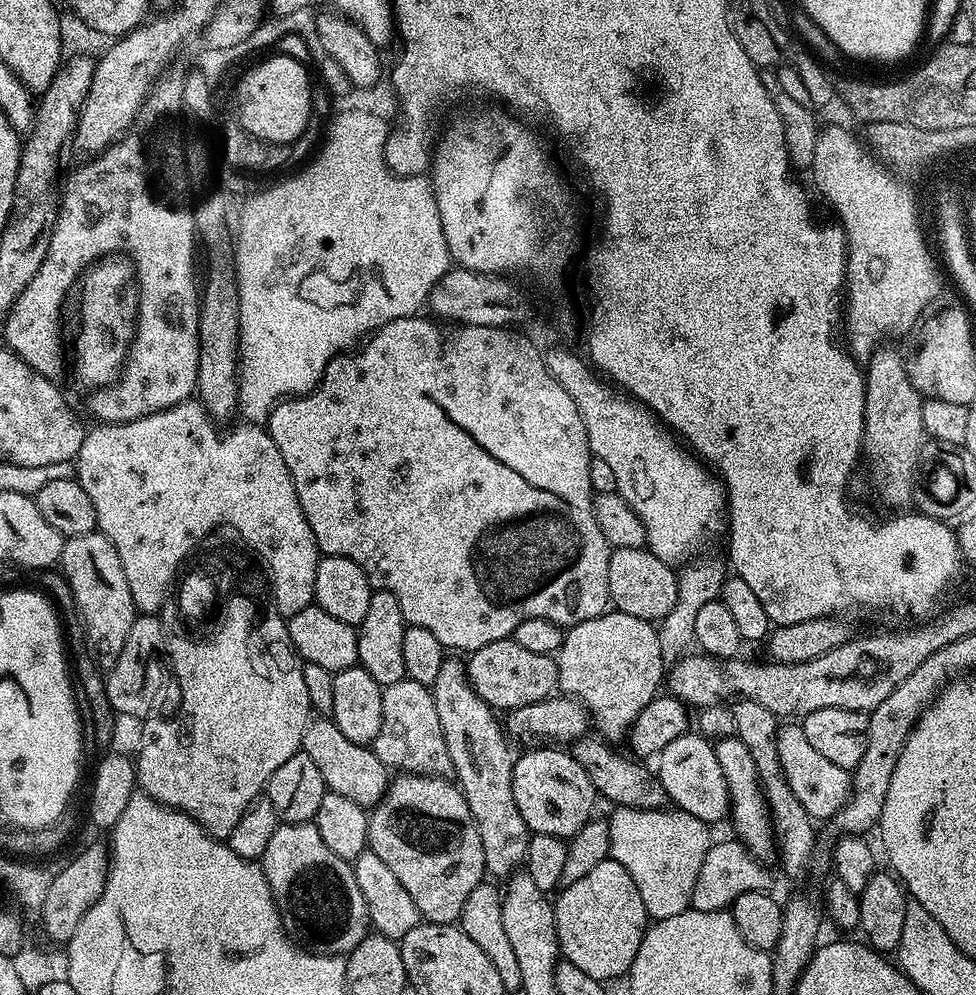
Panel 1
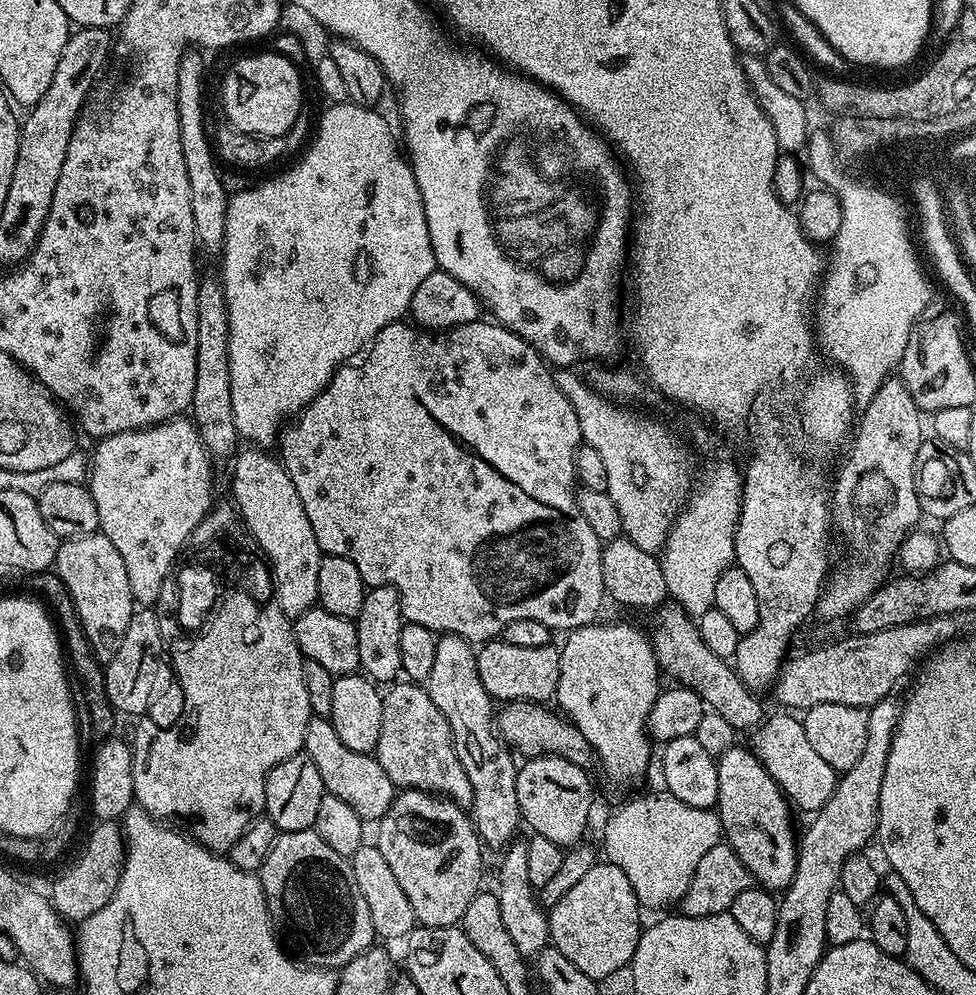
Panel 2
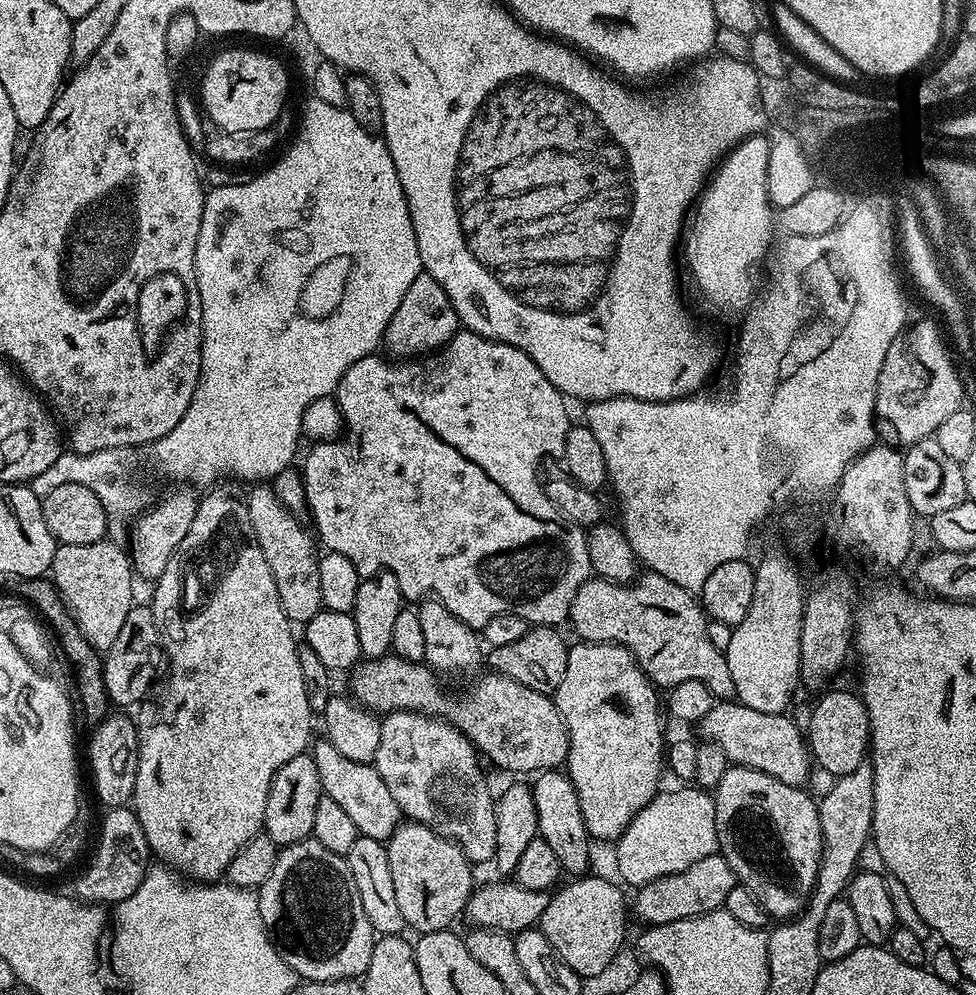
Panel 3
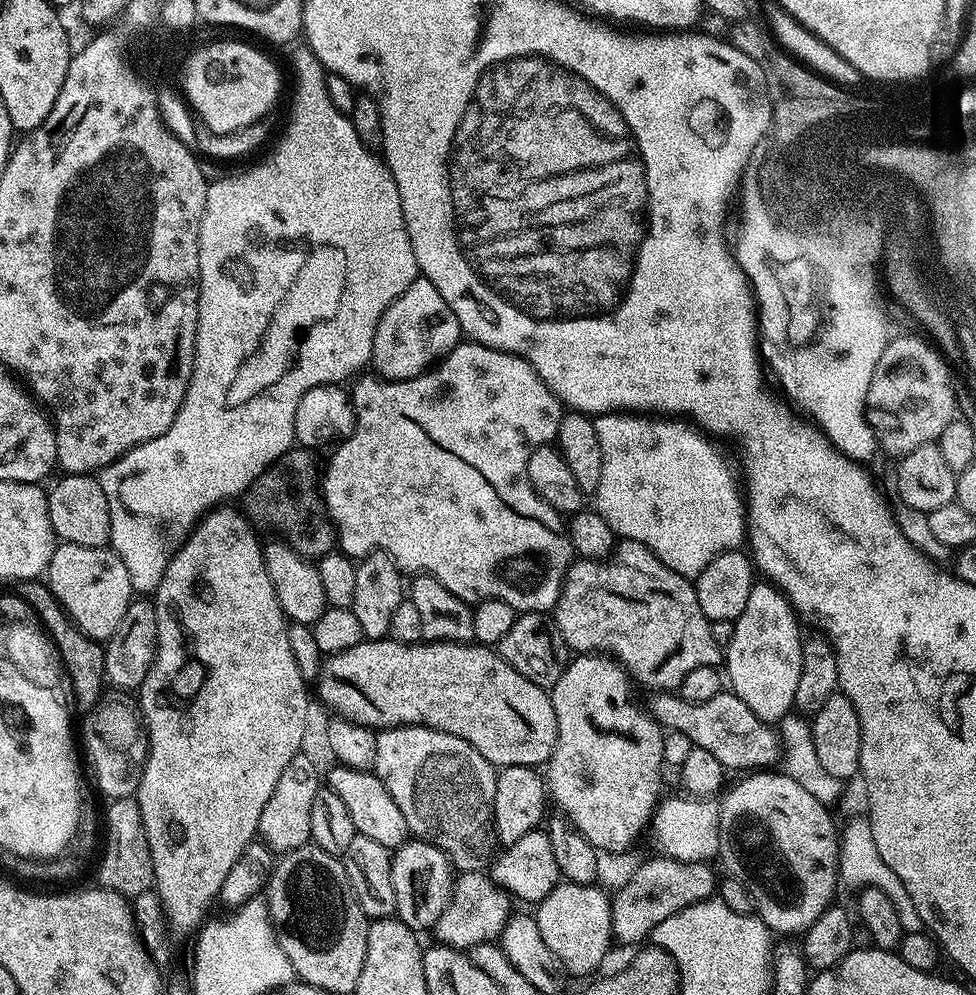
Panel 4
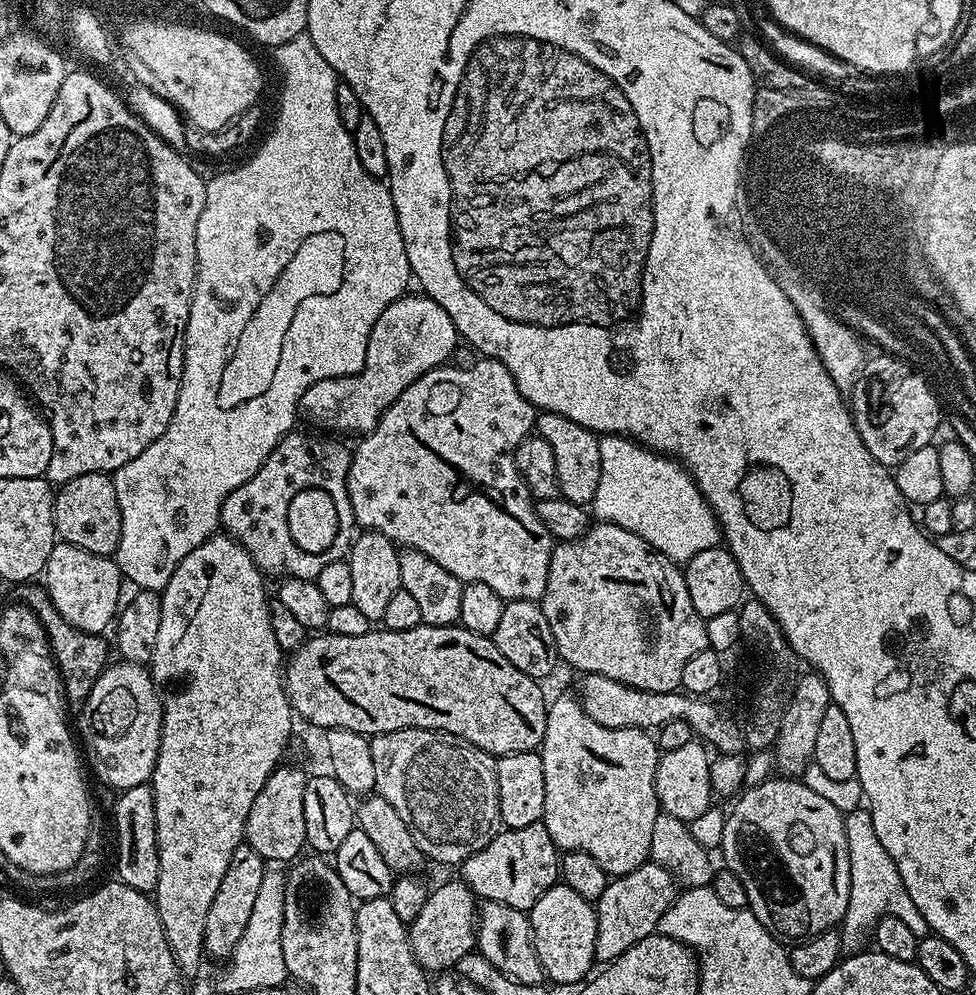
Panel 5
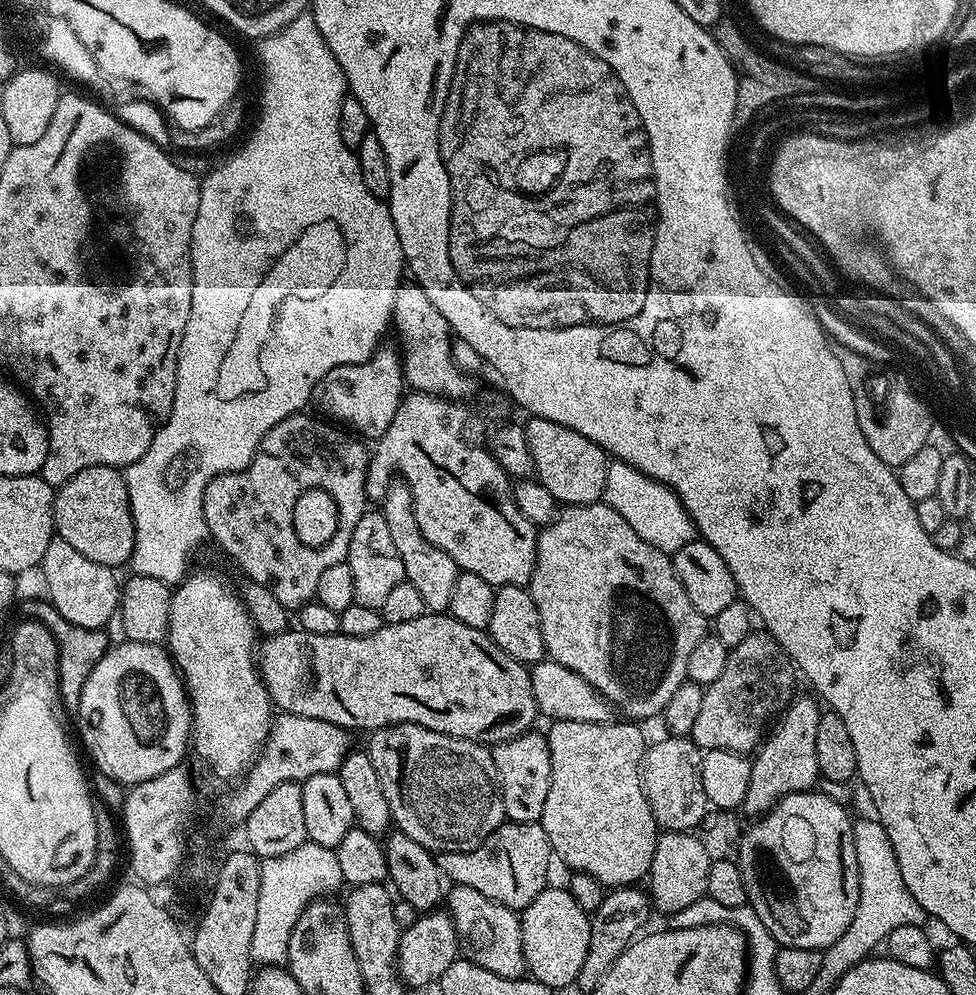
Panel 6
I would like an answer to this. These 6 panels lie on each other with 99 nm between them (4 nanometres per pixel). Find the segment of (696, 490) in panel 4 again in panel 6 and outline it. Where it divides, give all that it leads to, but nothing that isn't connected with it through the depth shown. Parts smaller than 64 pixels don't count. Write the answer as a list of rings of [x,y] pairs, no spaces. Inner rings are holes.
[[[613,459],[608,465],[603,503],[618,510],[618,514],[622,514],[622,518],[630,522],[634,534],[638,534],[642,542],[650,542],[650,546],[663,552],[677,552],[682,550],[682,546],[697,539],[696,525],[682,506],[678,494],[674,494],[674,490],[662,482],[642,474],[634,466],[621,460]]]

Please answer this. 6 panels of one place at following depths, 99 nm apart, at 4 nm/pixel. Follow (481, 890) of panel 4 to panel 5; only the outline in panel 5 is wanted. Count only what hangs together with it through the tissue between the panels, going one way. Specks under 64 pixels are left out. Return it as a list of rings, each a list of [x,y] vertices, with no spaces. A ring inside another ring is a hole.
[[[455,879],[433,887],[426,898],[426,906],[422,906],[418,918],[408,925],[414,958],[429,974],[444,974],[455,969],[458,958],[476,948],[478,897],[463,879]]]

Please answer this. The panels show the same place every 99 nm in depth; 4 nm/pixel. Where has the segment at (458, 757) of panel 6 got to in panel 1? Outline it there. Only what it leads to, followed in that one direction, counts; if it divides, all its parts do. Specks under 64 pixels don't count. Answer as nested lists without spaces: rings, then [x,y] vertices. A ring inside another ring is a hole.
[[[405,678],[383,685],[383,690],[382,730],[378,730],[378,738],[370,745],[372,751],[389,770],[399,770],[404,774],[447,777],[452,772],[452,763],[446,750],[446,738],[442,738],[442,722],[438,722],[438,706],[434,706],[431,687]]]

